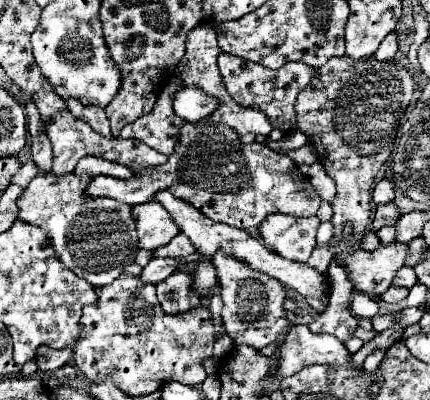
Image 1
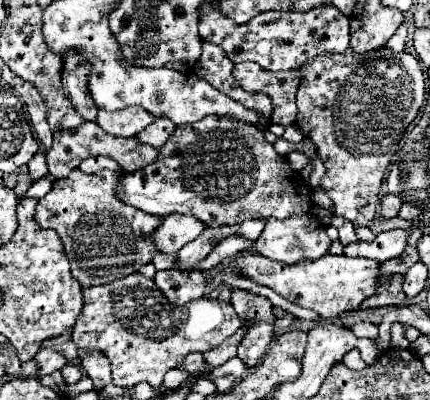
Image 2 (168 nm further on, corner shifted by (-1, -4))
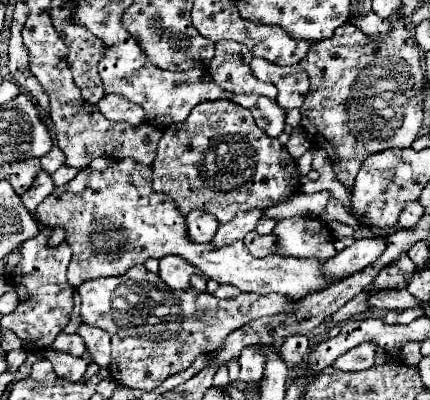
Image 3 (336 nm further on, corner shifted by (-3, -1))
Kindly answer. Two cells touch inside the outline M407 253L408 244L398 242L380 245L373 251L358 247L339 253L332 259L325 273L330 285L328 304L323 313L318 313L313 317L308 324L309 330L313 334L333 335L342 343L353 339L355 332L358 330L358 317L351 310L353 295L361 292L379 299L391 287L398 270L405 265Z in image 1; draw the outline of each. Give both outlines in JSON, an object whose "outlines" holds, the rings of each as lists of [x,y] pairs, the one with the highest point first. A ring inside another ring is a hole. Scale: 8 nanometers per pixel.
{"outlines":[[[[393,242],[380,245],[373,251],[352,248],[333,259],[347,271],[355,294],[361,292],[379,299],[391,287],[398,270],[405,265],[407,253],[408,244]]],[[[332,259],[325,273],[330,285],[328,304],[323,313],[318,313],[308,324],[313,334],[326,333],[335,336],[339,342],[354,338],[358,330],[358,317],[351,310],[355,294],[353,283],[347,277],[345,268]]]]}

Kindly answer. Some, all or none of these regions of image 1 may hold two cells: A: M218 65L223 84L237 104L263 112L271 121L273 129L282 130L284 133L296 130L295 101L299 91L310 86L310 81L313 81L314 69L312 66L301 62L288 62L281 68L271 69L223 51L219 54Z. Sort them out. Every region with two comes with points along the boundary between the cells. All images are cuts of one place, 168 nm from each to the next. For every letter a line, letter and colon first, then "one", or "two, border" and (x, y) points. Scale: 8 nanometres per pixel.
A: one

